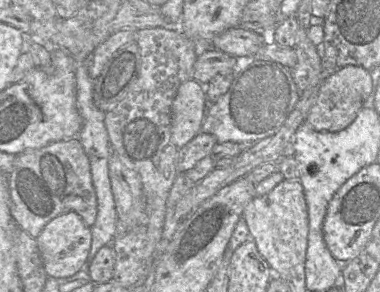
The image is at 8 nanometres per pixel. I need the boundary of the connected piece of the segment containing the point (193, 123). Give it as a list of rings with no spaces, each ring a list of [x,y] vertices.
[[[189,79],[178,88],[172,105],[171,142],[181,149],[200,133],[206,117],[205,86]]]

